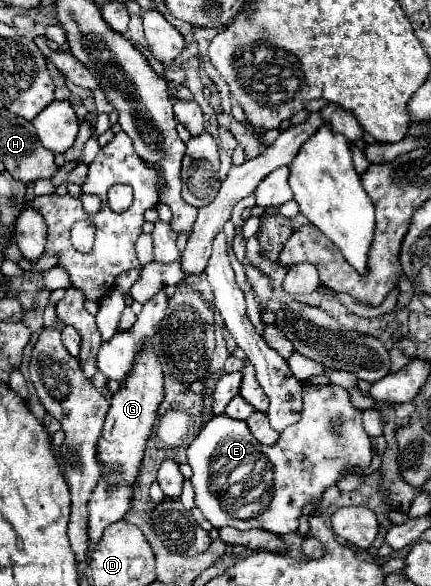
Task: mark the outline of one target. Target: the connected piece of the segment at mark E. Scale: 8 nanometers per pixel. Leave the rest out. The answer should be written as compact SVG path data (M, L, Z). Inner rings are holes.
M301 382L303 408L299 412L299 422L285 428L279 440L271 446L261 444L247 428L245 422L233 420L225 414L211 418L201 434L187 448L187 462L193 468L191 482L195 486L195 504L203 516L213 524L213 528L233 526L239 530L263 528L273 534L295 532L299 526L299 516L303 506L321 498L331 486L337 486L347 474L363 474L371 466L373 448L371 438L361 422L361 408L351 404L351 394L347 388L337 384L309 384Z

